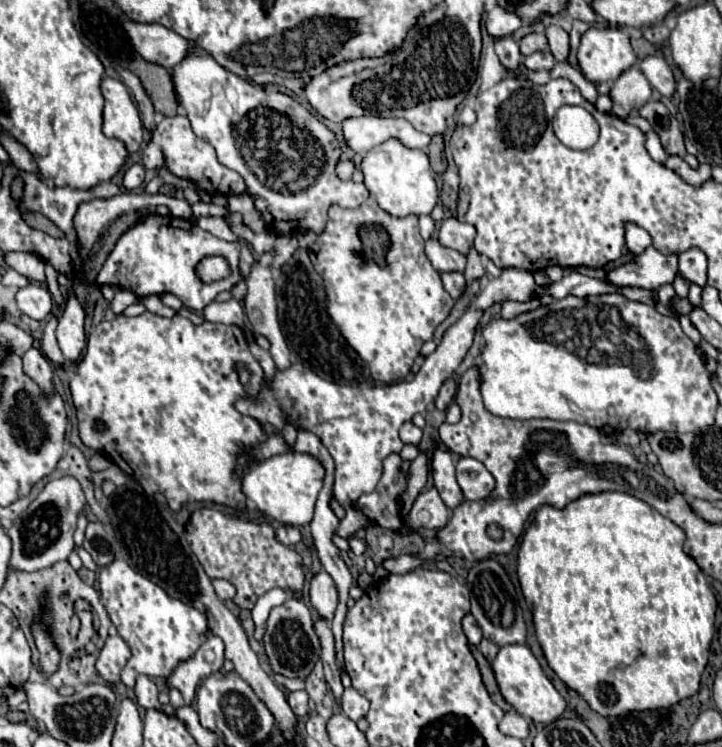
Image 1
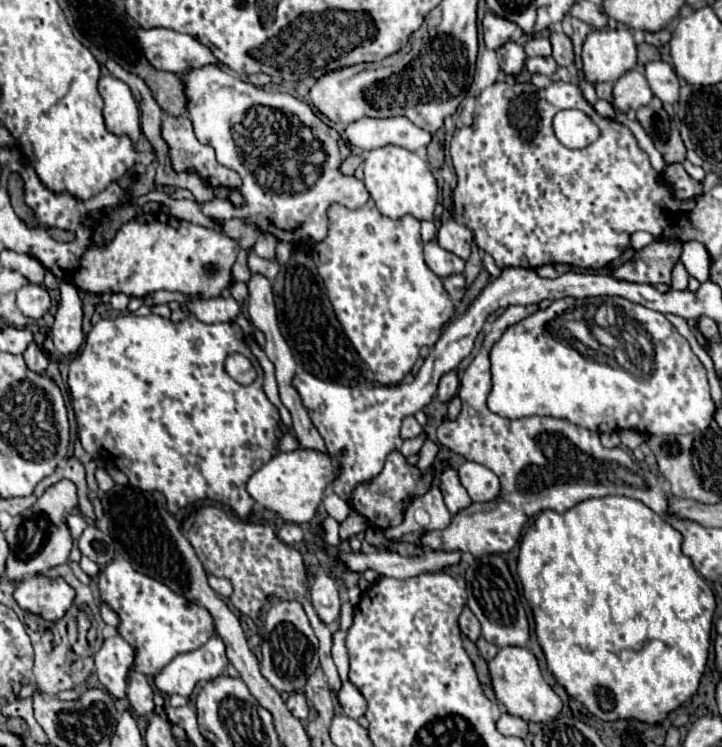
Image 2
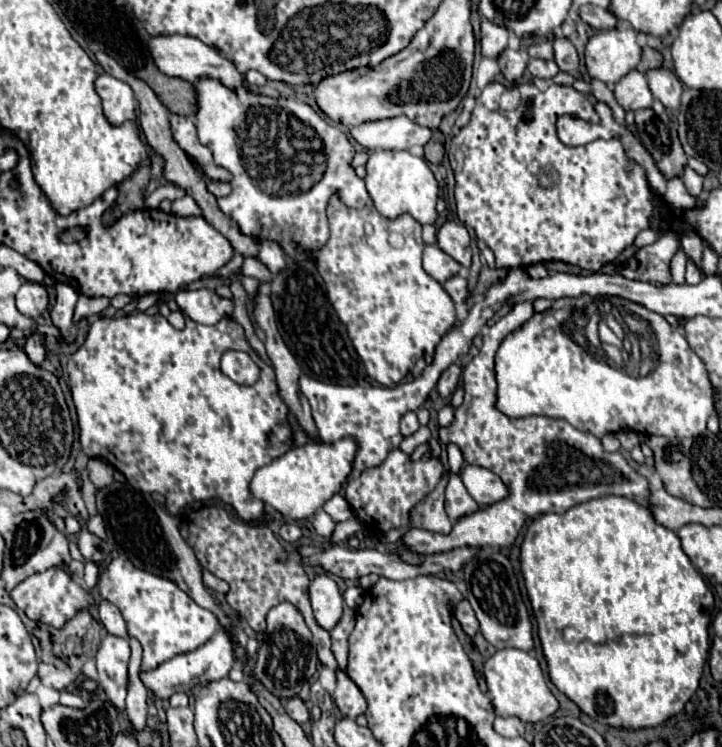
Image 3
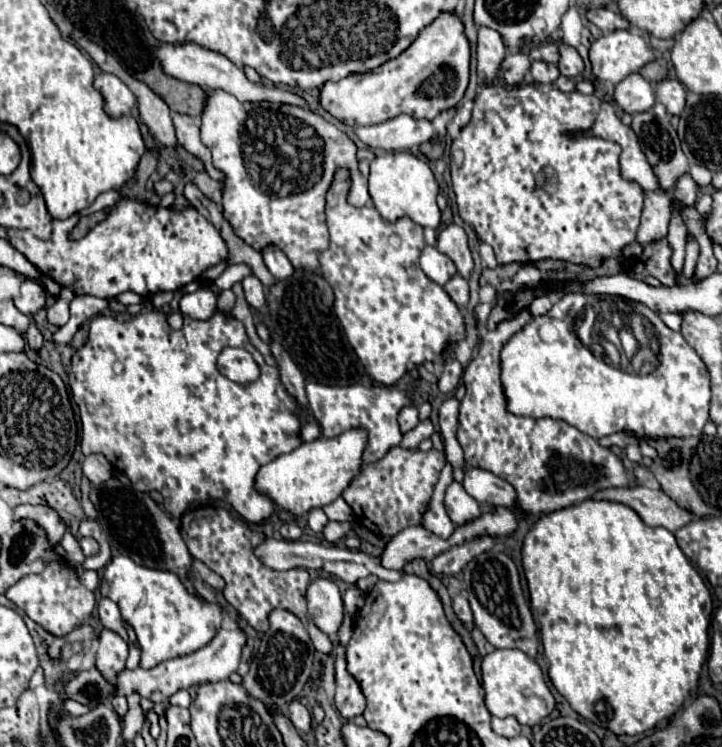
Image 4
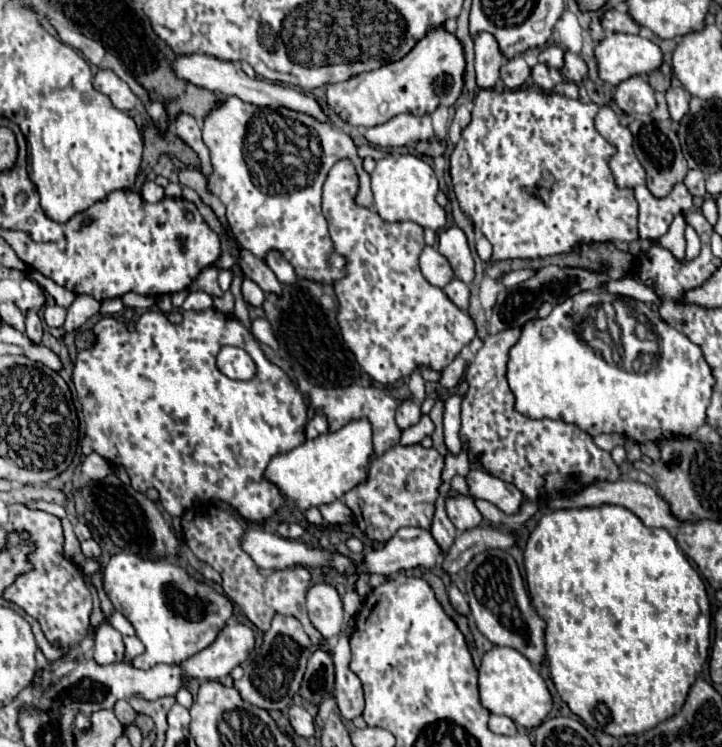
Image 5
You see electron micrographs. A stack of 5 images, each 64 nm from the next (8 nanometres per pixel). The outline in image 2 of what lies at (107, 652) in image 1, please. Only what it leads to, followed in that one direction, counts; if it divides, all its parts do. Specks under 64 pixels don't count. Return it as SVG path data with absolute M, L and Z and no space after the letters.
M120 634L106 638L100 652L94 658L100 682L116 698L122 698L126 694L126 672L132 660L134 650Z

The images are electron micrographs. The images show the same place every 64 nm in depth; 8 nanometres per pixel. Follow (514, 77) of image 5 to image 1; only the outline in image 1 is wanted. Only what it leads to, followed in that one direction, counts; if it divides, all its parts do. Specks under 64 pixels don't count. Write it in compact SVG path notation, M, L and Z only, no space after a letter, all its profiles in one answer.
M504 36L504 38L498 38L494 42L494 50L500 58L500 62L508 68L508 70L514 70L520 60L522 60L522 54L520 54L520 48L518 44L512 40L512 36Z

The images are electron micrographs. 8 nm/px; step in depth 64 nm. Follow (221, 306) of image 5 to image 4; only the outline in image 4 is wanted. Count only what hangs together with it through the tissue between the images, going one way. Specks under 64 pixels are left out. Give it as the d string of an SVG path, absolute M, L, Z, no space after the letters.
M231 289L223 290L217 295L217 306L221 312L230 313L235 301L236 297Z

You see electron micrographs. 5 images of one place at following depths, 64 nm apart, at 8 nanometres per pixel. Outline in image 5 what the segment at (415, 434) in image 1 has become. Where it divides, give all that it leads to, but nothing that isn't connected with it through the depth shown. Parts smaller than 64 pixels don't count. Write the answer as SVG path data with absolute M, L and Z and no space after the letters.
M404 400L398 410L396 410L396 424L400 430L406 430L410 426L414 426L416 422L420 420L420 406L410 402L410 400Z

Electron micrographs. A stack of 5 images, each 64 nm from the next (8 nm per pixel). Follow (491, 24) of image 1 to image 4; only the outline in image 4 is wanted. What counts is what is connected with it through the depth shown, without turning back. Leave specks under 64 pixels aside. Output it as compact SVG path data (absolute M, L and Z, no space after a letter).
M480 26L476 54L478 54L478 74L484 76L486 82L490 82L496 76L498 66L506 54L502 34L488 26Z

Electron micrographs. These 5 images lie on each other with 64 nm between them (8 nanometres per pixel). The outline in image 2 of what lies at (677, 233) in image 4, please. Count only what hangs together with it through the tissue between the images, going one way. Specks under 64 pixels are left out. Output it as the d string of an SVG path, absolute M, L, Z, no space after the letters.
M678 262L672 270L672 284L674 290L686 290L688 288L688 272L684 270L684 266Z

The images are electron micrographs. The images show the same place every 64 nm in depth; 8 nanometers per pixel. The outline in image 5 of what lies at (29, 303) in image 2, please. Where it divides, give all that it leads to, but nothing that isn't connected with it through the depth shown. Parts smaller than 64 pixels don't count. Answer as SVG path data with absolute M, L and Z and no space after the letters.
M24 278L22 280L22 292L24 296L20 300L16 300L16 306L22 310L22 312L28 312L28 310L40 310L46 302L46 294L42 290L42 286L38 286L34 280L30 278Z

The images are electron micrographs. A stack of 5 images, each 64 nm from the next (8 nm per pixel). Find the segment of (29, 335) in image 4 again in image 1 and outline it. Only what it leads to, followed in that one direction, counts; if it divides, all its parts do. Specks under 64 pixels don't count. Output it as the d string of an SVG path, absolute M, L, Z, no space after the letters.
M30 348L24 356L22 356L22 368L24 368L24 374L30 376L38 386L40 390L48 396L54 392L54 382L52 382L52 376L54 376L54 366L52 362L36 348Z

